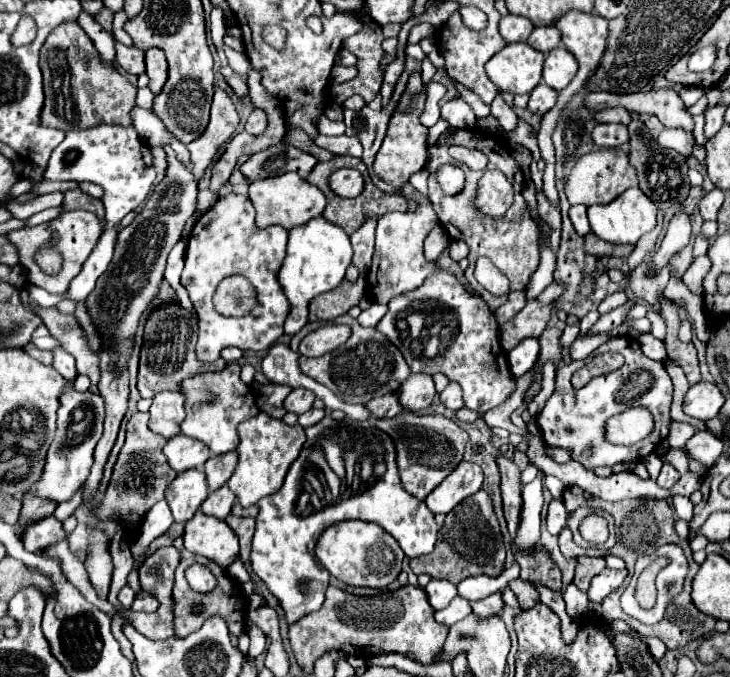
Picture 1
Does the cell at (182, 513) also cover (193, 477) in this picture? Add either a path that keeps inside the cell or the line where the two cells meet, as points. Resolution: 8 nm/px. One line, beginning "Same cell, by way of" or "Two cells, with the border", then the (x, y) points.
Same cell, by way of (183, 510)

